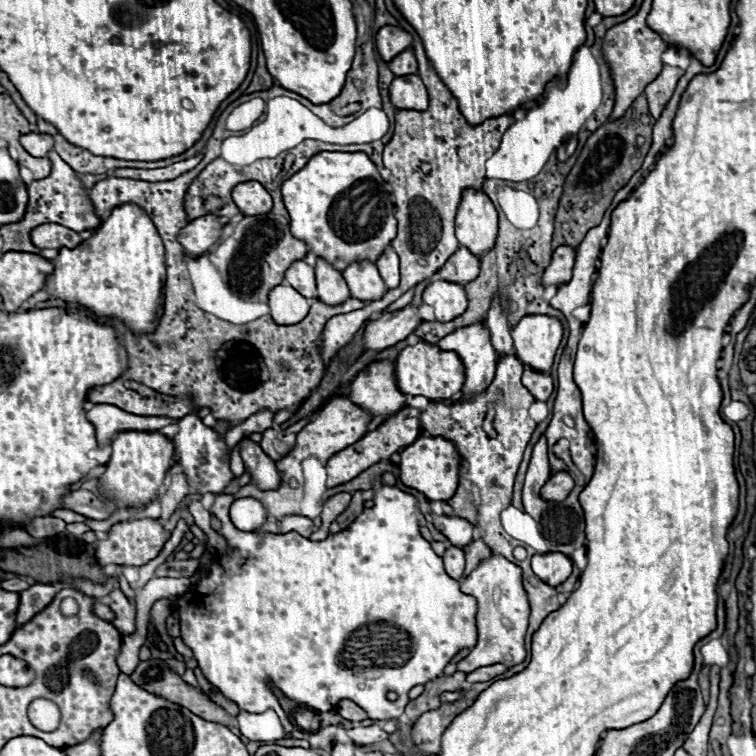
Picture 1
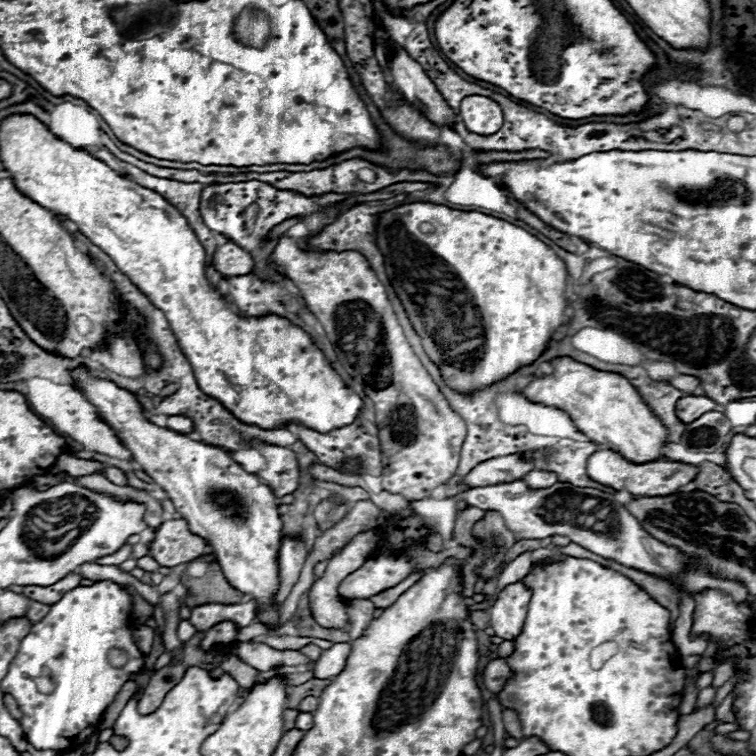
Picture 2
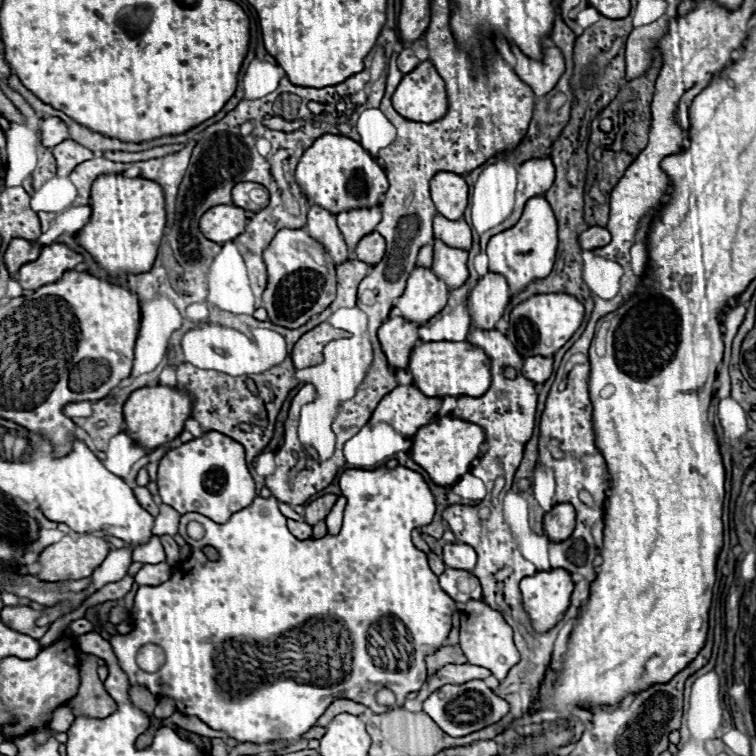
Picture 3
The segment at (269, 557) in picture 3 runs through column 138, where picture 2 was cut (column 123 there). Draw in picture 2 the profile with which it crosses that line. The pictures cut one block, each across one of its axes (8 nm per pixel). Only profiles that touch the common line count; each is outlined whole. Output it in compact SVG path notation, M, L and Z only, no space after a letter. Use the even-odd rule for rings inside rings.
M94 582L92 586L78 586L70 592L66 592L56 604L50 606L50 612L32 626L30 634L20 642L24 644L42 644L42 646L32 646L32 648L24 648L24 652L28 654L18 654L18 656L36 656L36 660L44 660L44 668L50 670L50 676L54 680L54 690L50 694L44 694L36 688L34 680L28 676L18 674L18 670L14 670L14 666L10 668L10 672L6 674L6 678L2 680L2 690L6 694L12 694L14 700L18 702L20 710L22 710L22 730L26 732L26 740L38 748L38 750L66 750L74 744L84 742L90 734L94 734L98 722L104 714L104 710L114 702L116 694L120 692L120 688L130 680L132 674L136 674L144 660L142 660L142 652L138 650L138 646L132 640L132 628L130 628L130 612L132 612L132 596L130 592L126 592L122 586L114 584L114 582ZM110 648L124 648L128 654L128 664L120 670L114 670L106 656Z

